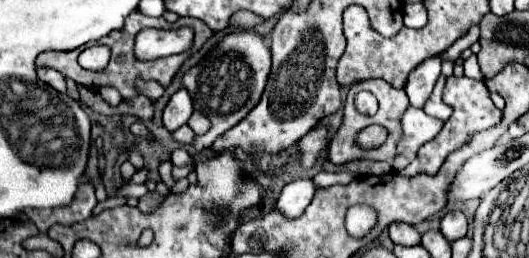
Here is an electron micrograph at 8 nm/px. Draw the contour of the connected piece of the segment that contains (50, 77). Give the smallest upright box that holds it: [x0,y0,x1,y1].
[38,68,66,92]

